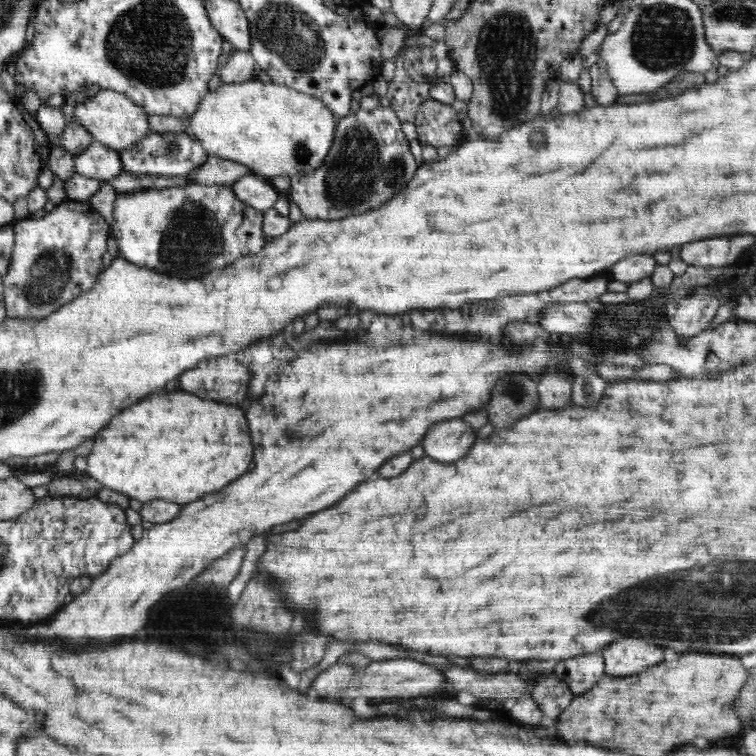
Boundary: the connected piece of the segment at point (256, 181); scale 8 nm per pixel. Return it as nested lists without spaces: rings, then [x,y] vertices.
[[[252,172],[236,180],[231,188],[241,202],[259,211],[274,208],[279,198],[279,193],[270,181]]]

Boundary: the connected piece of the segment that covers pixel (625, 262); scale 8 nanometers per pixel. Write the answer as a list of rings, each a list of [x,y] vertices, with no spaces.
[[[628,256],[613,264],[607,272],[612,280],[630,285],[642,278],[650,277],[656,265],[654,256]]]

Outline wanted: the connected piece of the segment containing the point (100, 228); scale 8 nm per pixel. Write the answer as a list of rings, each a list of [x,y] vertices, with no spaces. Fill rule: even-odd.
[[[66,200],[66,204],[59,204],[48,208],[48,212],[43,218],[35,219],[28,217],[25,219],[15,220],[12,223],[14,229],[14,246],[12,256],[7,273],[3,276],[3,299],[6,305],[7,318],[46,318],[48,314],[52,314],[54,310],[58,310],[58,306],[62,306],[62,302],[70,302],[70,298],[78,296],[78,290],[90,290],[90,286],[94,286],[94,278],[98,278],[98,274],[103,270],[102,256],[106,250],[106,236],[111,232],[111,226],[106,224],[104,217],[98,212],[92,210],[92,205],[88,201],[72,201]]]

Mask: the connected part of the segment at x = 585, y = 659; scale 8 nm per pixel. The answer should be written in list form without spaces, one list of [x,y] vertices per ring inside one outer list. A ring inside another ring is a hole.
[[[600,651],[594,654],[578,654],[576,657],[557,661],[553,673],[568,685],[576,697],[584,694],[603,678],[604,664]]]

